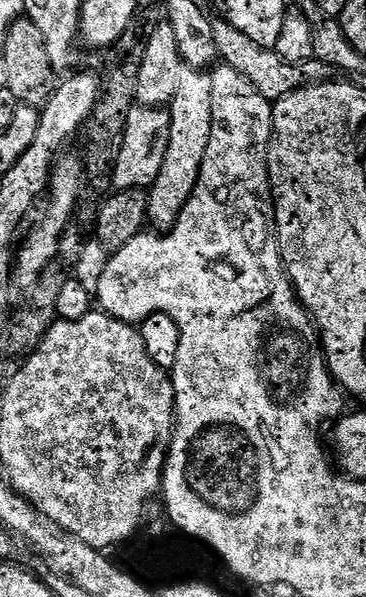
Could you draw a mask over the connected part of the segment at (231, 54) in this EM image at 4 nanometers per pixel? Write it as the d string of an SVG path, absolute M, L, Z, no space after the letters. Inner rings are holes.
M221 18L214 20L214 29L221 63L232 66L232 70L240 70L240 74L244 74L244 78L248 78L248 82L252 82L252 86L256 86L256 90L260 90L260 94L271 102L276 102L301 88L307 88L309 84L325 84L335 79L336 69L328 66L328 62L320 62L315 59L288 62L284 58L280 58L280 54L273 48L265 48L257 42L252 42L252 38L248 38L248 34L240 34L240 30L236 30L236 26L232 26Z

